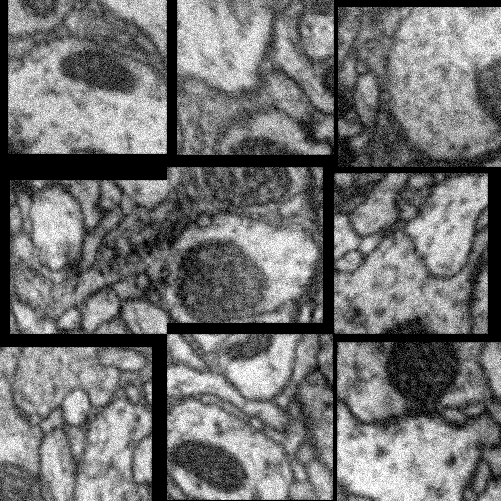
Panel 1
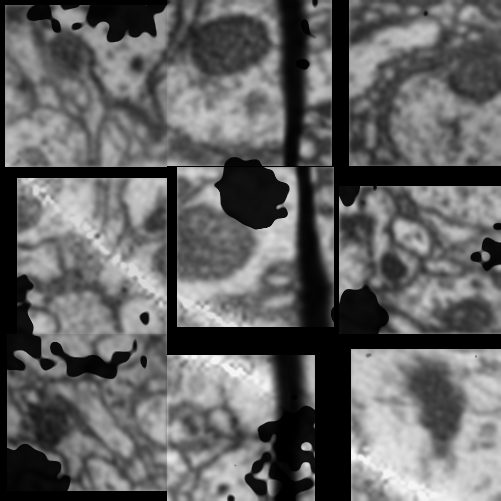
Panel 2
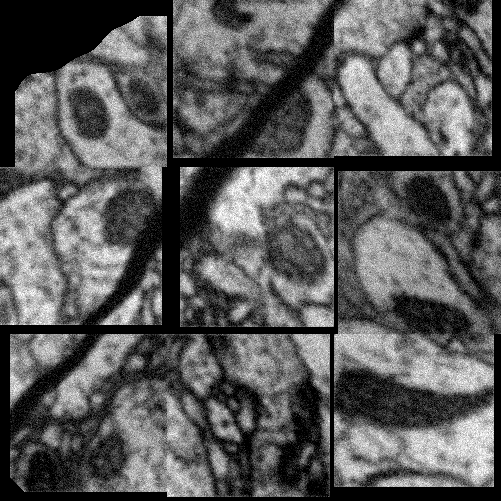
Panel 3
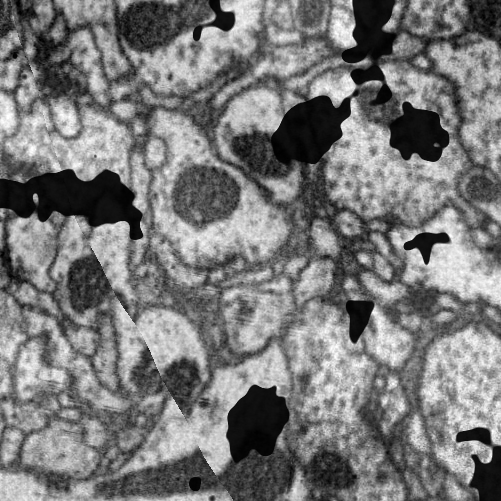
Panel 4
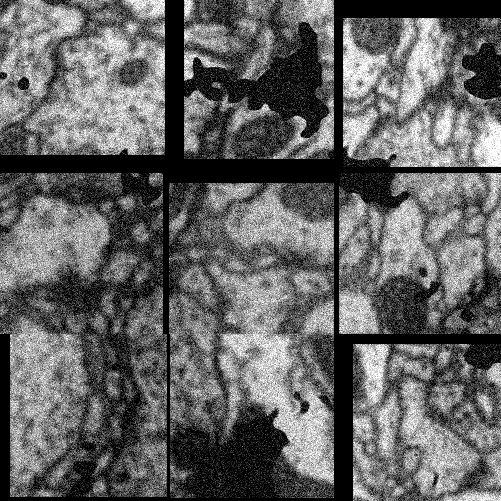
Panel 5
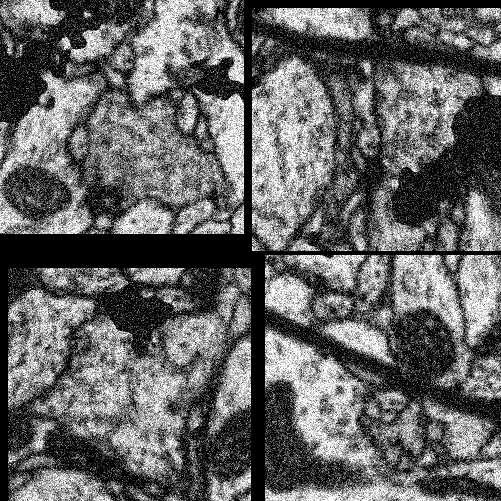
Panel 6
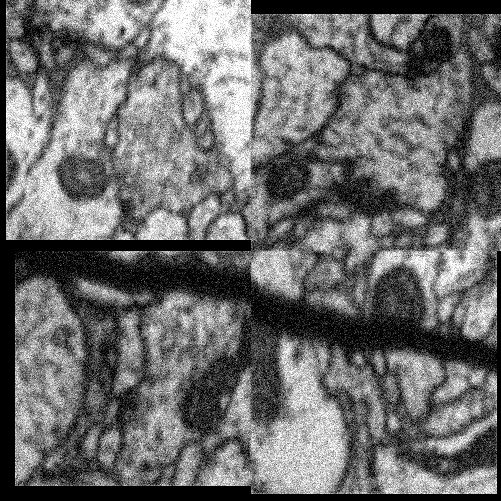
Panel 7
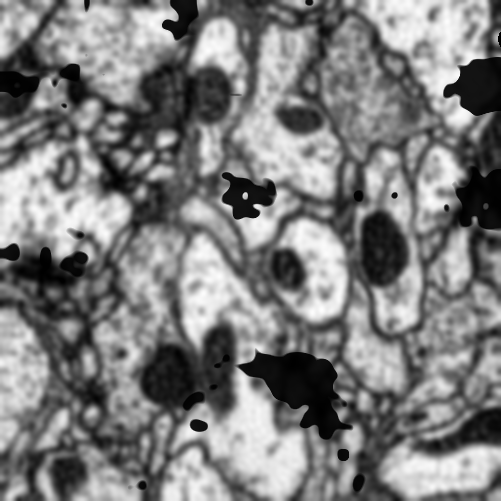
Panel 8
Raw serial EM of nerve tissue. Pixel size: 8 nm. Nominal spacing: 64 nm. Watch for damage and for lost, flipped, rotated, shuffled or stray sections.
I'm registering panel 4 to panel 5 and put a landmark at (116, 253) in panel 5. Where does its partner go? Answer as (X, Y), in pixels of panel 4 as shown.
(373, 270)

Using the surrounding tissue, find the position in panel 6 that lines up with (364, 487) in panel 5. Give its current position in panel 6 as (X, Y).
(385, 453)

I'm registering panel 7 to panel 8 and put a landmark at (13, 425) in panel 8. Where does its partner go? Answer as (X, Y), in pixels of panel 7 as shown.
(37, 452)

